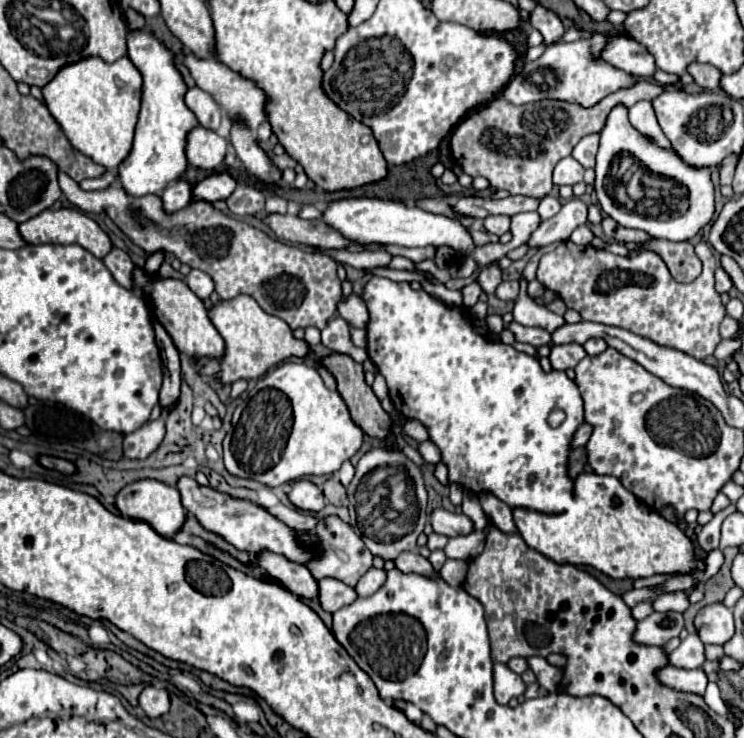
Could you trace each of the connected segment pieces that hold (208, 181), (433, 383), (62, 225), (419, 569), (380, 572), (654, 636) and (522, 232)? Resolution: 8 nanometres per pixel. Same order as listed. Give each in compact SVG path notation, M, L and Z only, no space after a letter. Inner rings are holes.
M228 173L210 175L192 187L192 201L214 203L214 201L230 197L234 189L236 189L236 181Z
M372 277L366 287L364 287L364 295L362 295L368 313L370 313L370 323L368 323L368 355L374 361L374 365L378 367L378 371L386 377L388 389L390 389L390 399L394 403L394 407L406 417L406 419L418 419L420 423L426 425L428 433L430 433L430 441L436 443L436 447L442 451L442 461L448 467L448 479L450 483L458 483L462 485L462 489L472 491L472 493L482 493L482 491L492 491L498 499L502 499L508 507L524 507L524 509L534 509L540 513L562 513L562 503L572 499L572 479L566 473L568 467L568 447L570 447L570 439L574 435L574 431L584 423L582 421L582 397L578 393L578 387L574 385L572 379L566 377L564 371L550 371L544 373L538 359L516 351L512 345L504 345L504 343L494 343L478 333L474 333L472 329L472 319L468 317L468 311L464 307L450 307L444 305L442 301L430 297L424 289L414 291L408 283L396 283L390 281L386 277ZM560 409L564 411L566 419L562 425L558 427L550 427L548 423L548 415Z
M64 207L64 209L58 209L58 211L46 209L46 211L38 213L36 217L20 223L18 225L18 231L20 231L20 237L26 243L32 243L32 245L40 245L40 243L62 243L62 245L70 245L70 243L76 243L76 245L84 247L86 251L90 251L98 259L106 257L110 253L110 249L112 249L110 237L98 227L98 223L92 221L86 213L80 213L78 209L72 209L72 207Z
M416 551L414 553L400 553L396 559L394 559L396 567L404 573L434 573L432 565L428 563L428 559L424 559L422 555L418 555Z
M370 569L366 575L362 575L362 579L354 587L354 591L358 593L358 597L368 597L382 587L384 579L386 579L384 569Z
M652 613L636 623L632 639L638 645L662 647L668 639L678 637L684 627L682 613Z
M528 211L528 213L518 213L512 217L512 241L514 241L514 247L526 243L530 239L530 235L538 229L540 225L540 215L536 211Z

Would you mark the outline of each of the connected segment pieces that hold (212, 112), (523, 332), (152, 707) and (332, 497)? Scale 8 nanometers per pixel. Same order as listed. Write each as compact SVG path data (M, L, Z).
M192 87L184 95L184 103L196 115L196 119L202 127L212 129L212 131L216 131L220 127L222 109L218 109L218 103L214 101L214 97L210 97L210 93L206 93L198 87Z
M512 321L506 325L512 333L514 333L514 339L520 341L520 343L530 343L530 345L550 345L550 333L544 331L544 329L538 329L538 327L522 327L520 323Z
M146 687L138 697L138 705L144 709L144 713L150 719L156 719L156 717L162 717L168 713L170 699L168 699L168 693L164 689Z
M336 477L326 479L322 491L324 491L324 497L326 497L328 503L332 503L332 505L346 505L346 489Z

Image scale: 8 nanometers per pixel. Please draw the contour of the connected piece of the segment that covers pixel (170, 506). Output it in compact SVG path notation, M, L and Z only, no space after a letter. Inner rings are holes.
M140 479L140 481L134 481L134 483L126 485L116 495L116 507L118 507L118 511L124 517L148 523L162 537L176 535L180 531L184 519L186 519L186 511L182 509L182 503L180 503L180 497L178 497L178 489L168 487L166 483L160 483L156 479Z

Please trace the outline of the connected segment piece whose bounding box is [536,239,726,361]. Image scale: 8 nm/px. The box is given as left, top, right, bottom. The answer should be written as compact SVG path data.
M568 239L540 259L536 279L546 289L554 291L568 309L578 311L584 321L622 327L662 347L704 361L720 343L718 327L726 309L714 289L714 271L718 263L708 243L698 243L696 255L704 269L698 279L682 285L670 277L670 271L656 253L642 251L630 257L620 257L590 245L578 247Z

